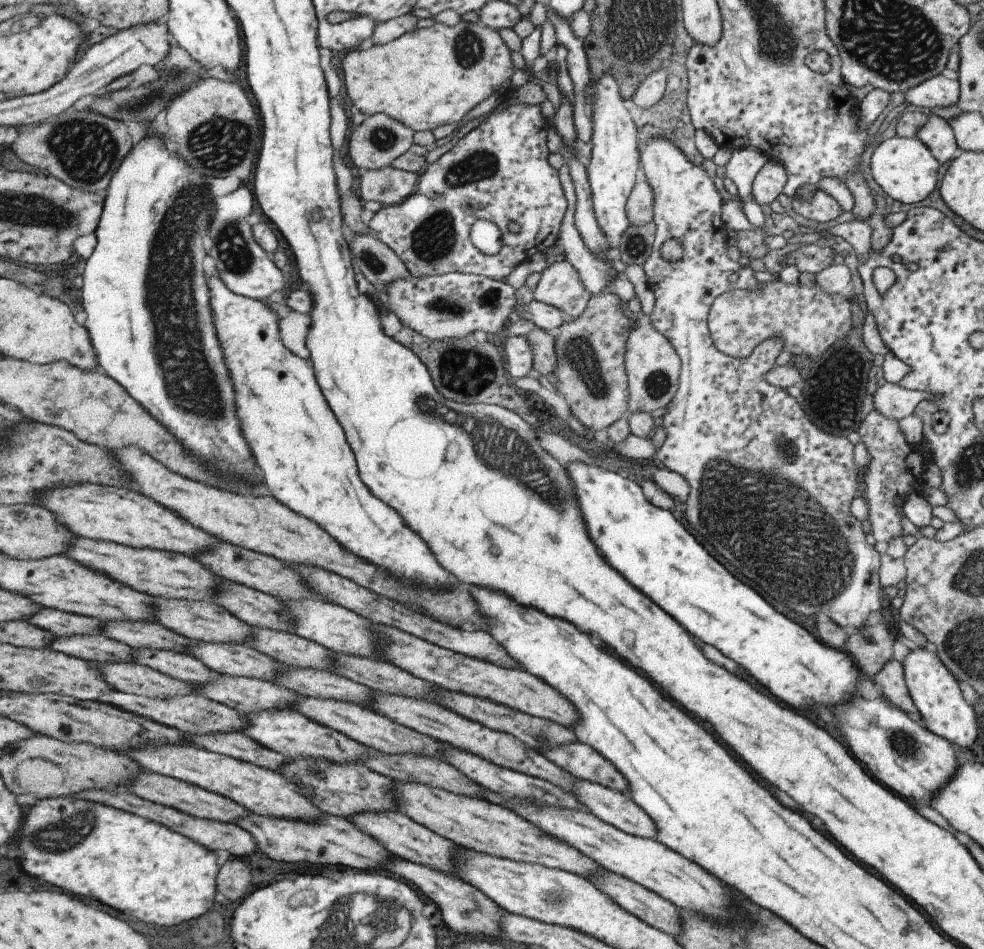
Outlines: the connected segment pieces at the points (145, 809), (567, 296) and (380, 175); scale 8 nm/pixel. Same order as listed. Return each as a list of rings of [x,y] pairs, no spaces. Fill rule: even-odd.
[[[85,791],[73,797],[81,797],[82,799],[95,801],[101,804],[111,805],[113,808],[121,809],[128,813],[133,813],[144,817],[147,820],[156,822],[157,824],[167,827],[173,832],[179,832],[181,836],[187,837],[189,840],[200,844],[203,848],[213,851],[228,852],[233,858],[245,860],[249,854],[257,852],[255,839],[241,827],[231,823],[218,823],[209,819],[200,819],[191,815],[176,811],[175,809],[164,807],[139,798],[133,793],[108,793],[107,791]]]
[[[555,261],[547,265],[541,272],[539,280],[532,289],[533,300],[551,305],[562,310],[569,320],[576,319],[586,307],[590,294],[584,290],[575,268],[567,261]]]
[[[387,165],[383,168],[361,170],[359,174],[359,198],[361,201],[375,200],[381,206],[399,204],[415,187],[414,172],[396,169]]]

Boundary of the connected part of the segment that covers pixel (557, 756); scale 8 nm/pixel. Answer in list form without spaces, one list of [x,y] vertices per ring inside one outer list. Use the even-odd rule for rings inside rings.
[[[571,743],[565,746],[555,747],[554,749],[545,749],[542,745],[541,753],[547,760],[560,766],[563,770],[570,772],[577,780],[587,781],[601,785],[602,787],[619,791],[627,796],[628,782],[627,779],[609,762],[603,758],[594,748],[587,746],[587,744]]]

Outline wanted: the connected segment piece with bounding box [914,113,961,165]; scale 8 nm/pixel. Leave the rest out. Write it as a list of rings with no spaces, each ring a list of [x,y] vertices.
[[[934,113],[926,116],[926,121],[917,129],[914,137],[927,147],[939,165],[949,162],[961,151],[949,123]]]

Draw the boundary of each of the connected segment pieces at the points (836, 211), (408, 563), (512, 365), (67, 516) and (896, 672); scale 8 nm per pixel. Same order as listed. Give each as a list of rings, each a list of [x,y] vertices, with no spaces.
[[[817,189],[810,201],[800,201],[793,198],[791,207],[794,212],[807,218],[812,223],[824,223],[833,220],[841,214],[841,206],[831,196]]]
[[[217,275],[205,276],[205,280],[215,338],[223,352],[223,362],[233,386],[234,411],[239,420],[239,430],[249,447],[250,455],[259,466],[259,476],[261,480],[265,480],[265,488],[270,496],[289,510],[318,524],[344,549],[369,564],[385,568],[396,579],[399,576],[403,580],[427,586],[453,584],[455,578],[439,568],[431,552],[427,552],[423,540],[419,540],[419,536],[403,526],[397,512],[373,498],[361,484],[357,468],[353,464],[353,454],[315,384],[311,368],[305,364],[305,360],[293,356],[283,346],[278,331],[277,313],[263,301],[231,292]]]
[[[525,337],[504,340],[504,367],[510,380],[525,376],[532,369],[532,352]]]
[[[91,483],[59,487],[44,491],[37,505],[54,512],[56,517],[59,517],[79,537],[136,549],[148,548],[195,557],[223,542],[211,533],[189,524],[176,512],[164,508],[162,504],[147,498],[143,493],[121,487],[106,487]]]
[[[891,658],[873,676],[873,682],[881,688],[881,694],[887,697],[901,711],[915,712],[916,708],[904,683],[902,664]]]

